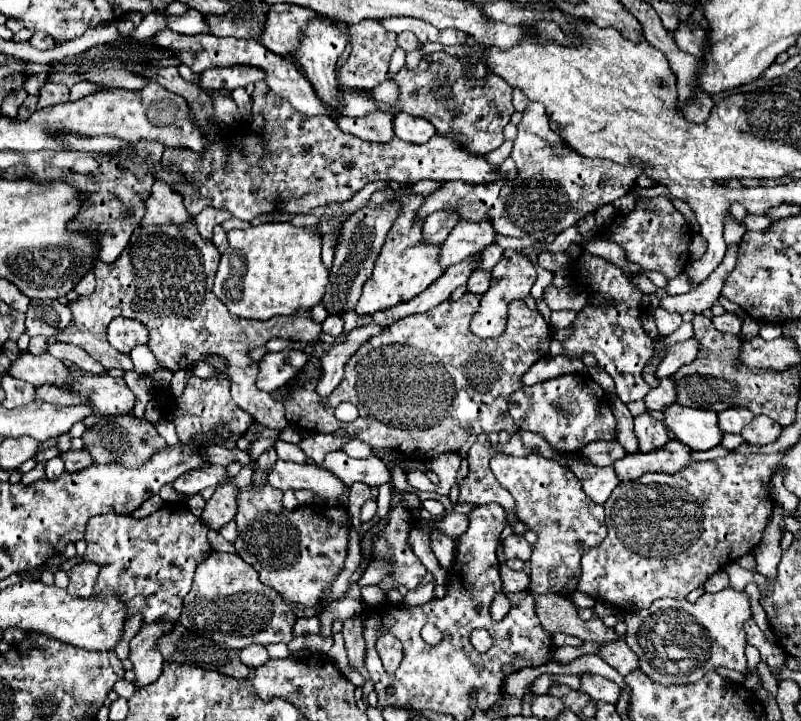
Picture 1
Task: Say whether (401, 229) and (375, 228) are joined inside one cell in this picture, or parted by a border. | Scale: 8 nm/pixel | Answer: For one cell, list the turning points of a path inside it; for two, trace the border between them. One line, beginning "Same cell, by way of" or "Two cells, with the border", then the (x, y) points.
Two cells, with the border (379, 256), (389, 228), (392, 226), (393, 220), (396, 220), (400, 214), (400, 206), (397, 206), (396, 202)

